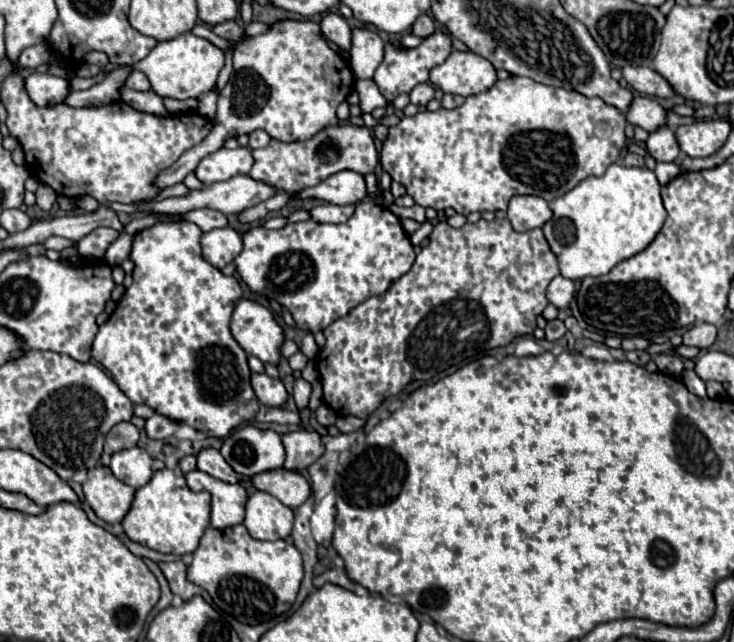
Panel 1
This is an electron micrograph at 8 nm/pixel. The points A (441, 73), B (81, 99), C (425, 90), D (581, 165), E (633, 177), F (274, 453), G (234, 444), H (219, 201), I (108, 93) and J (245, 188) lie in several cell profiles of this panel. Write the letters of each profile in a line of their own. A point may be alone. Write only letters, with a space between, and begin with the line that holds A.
A
B I
C
D
E
F G
H J

